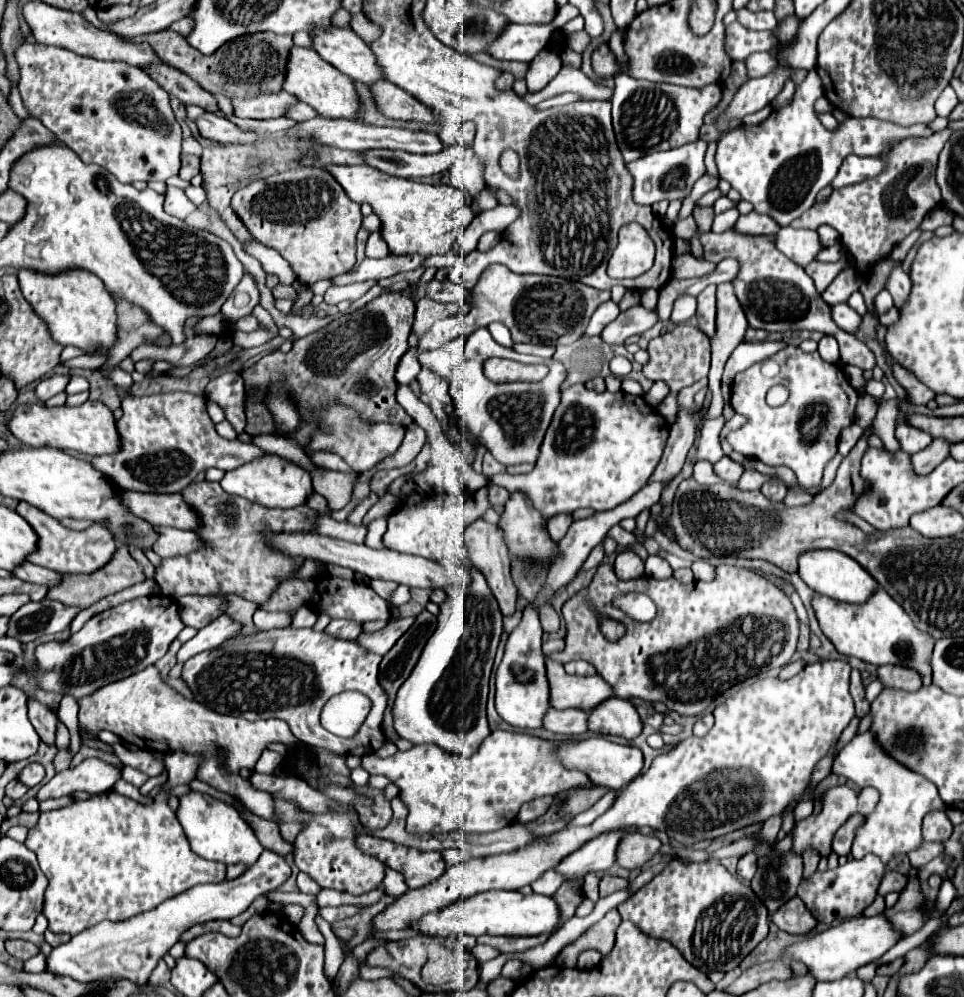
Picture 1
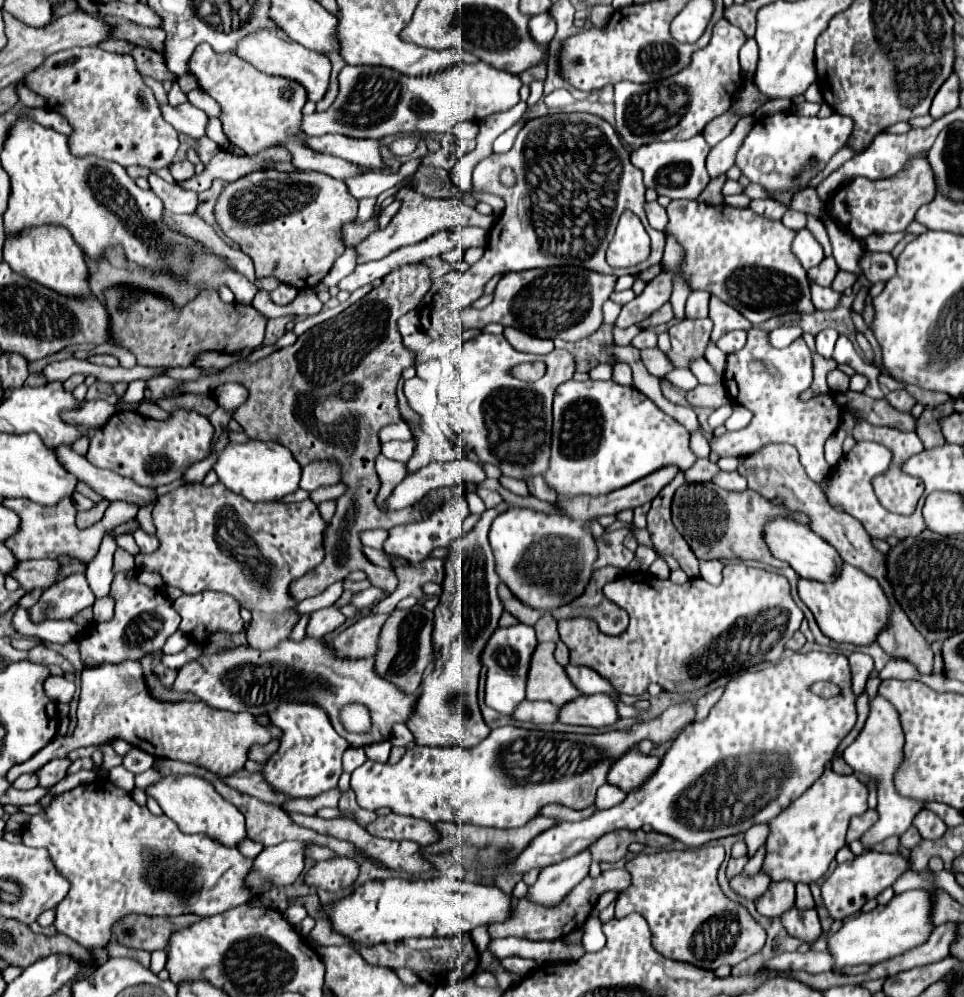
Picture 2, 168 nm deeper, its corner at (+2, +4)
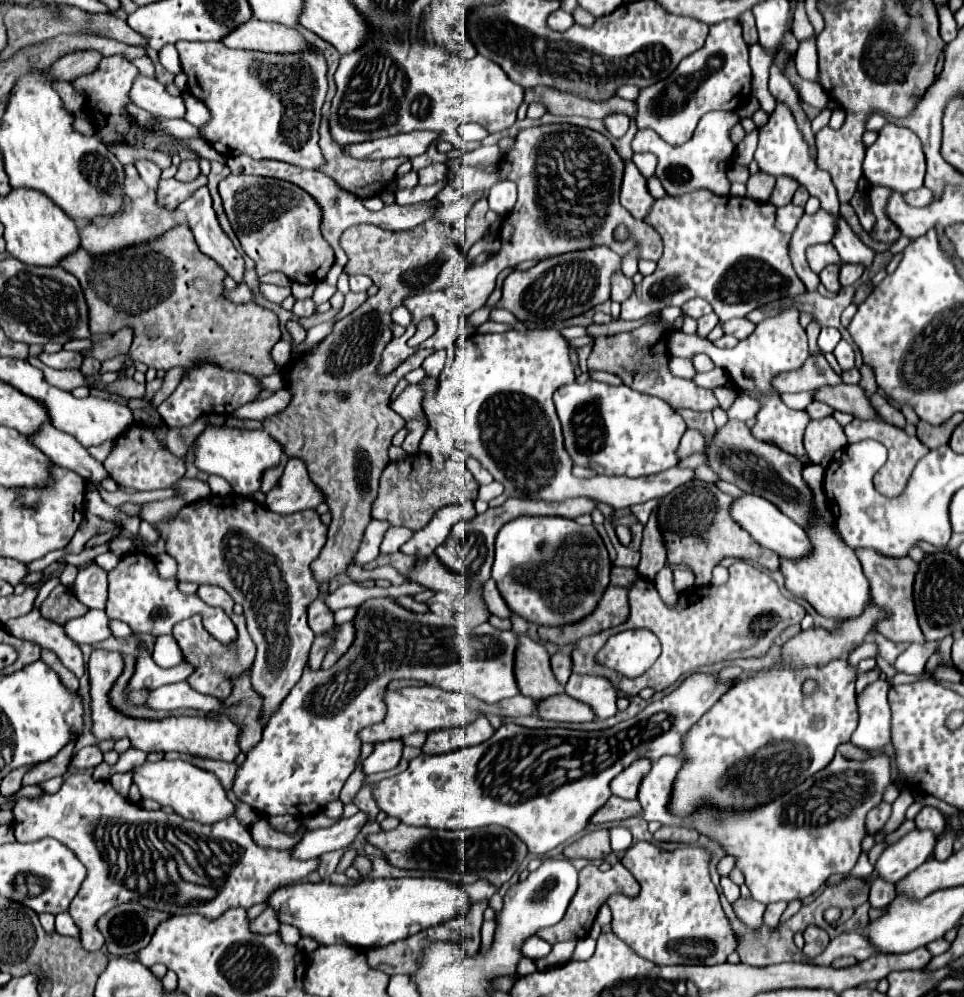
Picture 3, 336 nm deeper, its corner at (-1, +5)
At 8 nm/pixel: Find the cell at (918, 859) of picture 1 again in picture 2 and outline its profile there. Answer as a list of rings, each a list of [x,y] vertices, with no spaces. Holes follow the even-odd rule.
[[[910,827],[906,833],[900,835],[900,845],[906,847],[906,849],[914,849],[920,841],[922,841],[922,837],[920,837],[920,833],[918,833],[916,827]]]

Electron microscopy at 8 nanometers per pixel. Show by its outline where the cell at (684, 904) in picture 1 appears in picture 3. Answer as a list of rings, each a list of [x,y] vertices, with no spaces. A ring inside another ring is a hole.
[[[637,842],[631,846],[621,864],[625,864],[637,882],[641,884],[641,892],[635,898],[629,896],[613,896],[607,900],[613,912],[613,932],[625,940],[639,956],[655,962],[655,964],[721,964],[727,960],[731,952],[739,946],[739,936],[731,928],[729,918],[725,916],[715,884],[709,876],[711,852],[705,848],[675,848],[661,850],[649,842]]]

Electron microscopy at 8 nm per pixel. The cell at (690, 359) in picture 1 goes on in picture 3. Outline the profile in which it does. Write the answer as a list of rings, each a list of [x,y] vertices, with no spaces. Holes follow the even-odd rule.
[[[713,312],[707,314],[707,316],[701,316],[701,318],[697,320],[697,336],[705,338],[705,336],[717,326],[717,322],[719,322],[719,318],[717,318]]]

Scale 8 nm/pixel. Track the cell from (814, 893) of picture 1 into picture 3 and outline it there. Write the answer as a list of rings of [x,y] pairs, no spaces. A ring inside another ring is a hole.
[[[913,830],[899,842],[891,844],[875,862],[879,878],[897,884],[903,876],[919,868],[935,846],[935,834],[931,830]]]

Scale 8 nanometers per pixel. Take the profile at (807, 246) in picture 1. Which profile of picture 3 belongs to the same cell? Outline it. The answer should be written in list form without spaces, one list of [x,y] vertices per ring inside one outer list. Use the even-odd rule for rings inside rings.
[[[815,244],[815,246],[807,248],[807,262],[809,262],[811,270],[819,274],[827,264],[839,264],[841,258],[835,252],[833,244]]]

